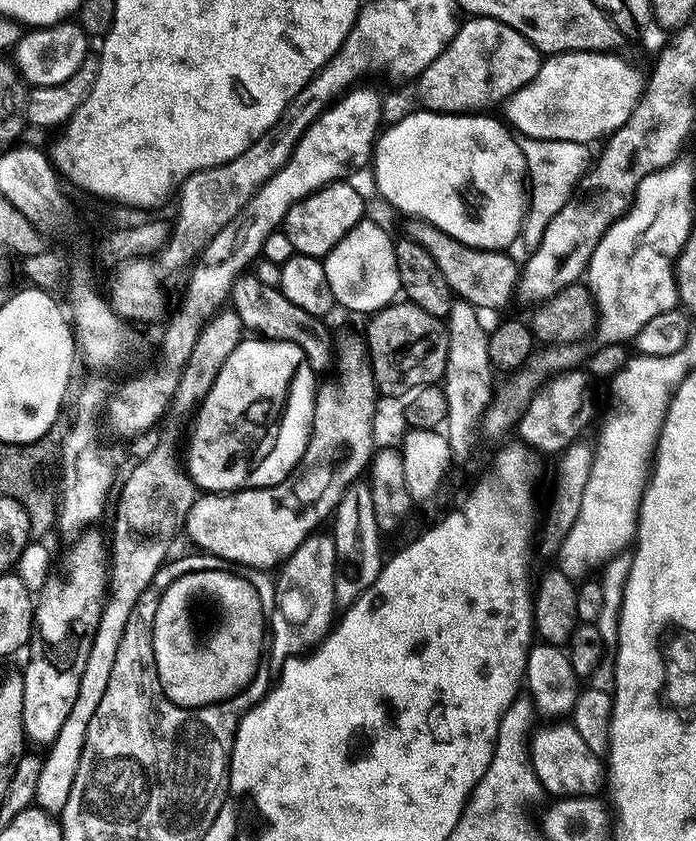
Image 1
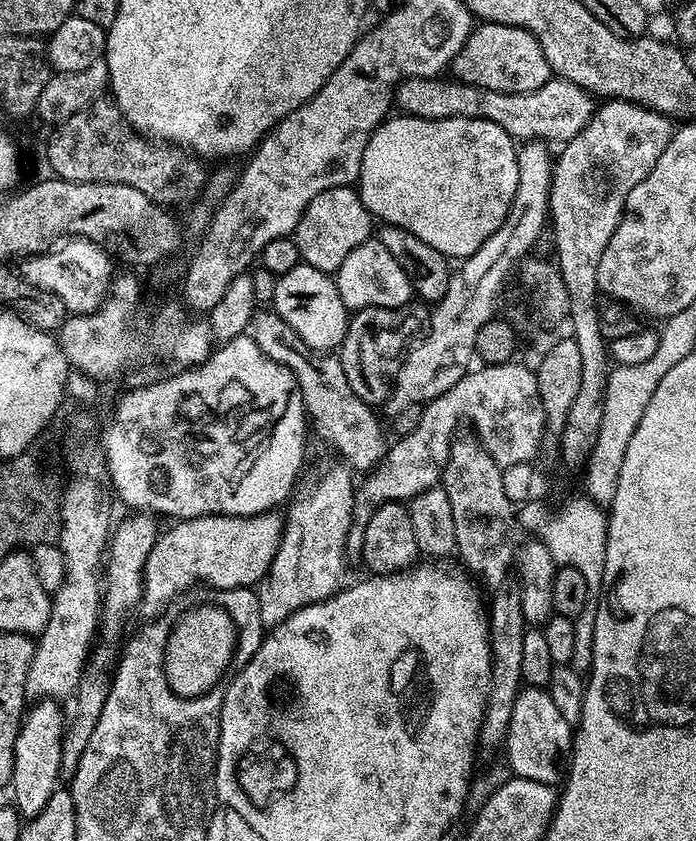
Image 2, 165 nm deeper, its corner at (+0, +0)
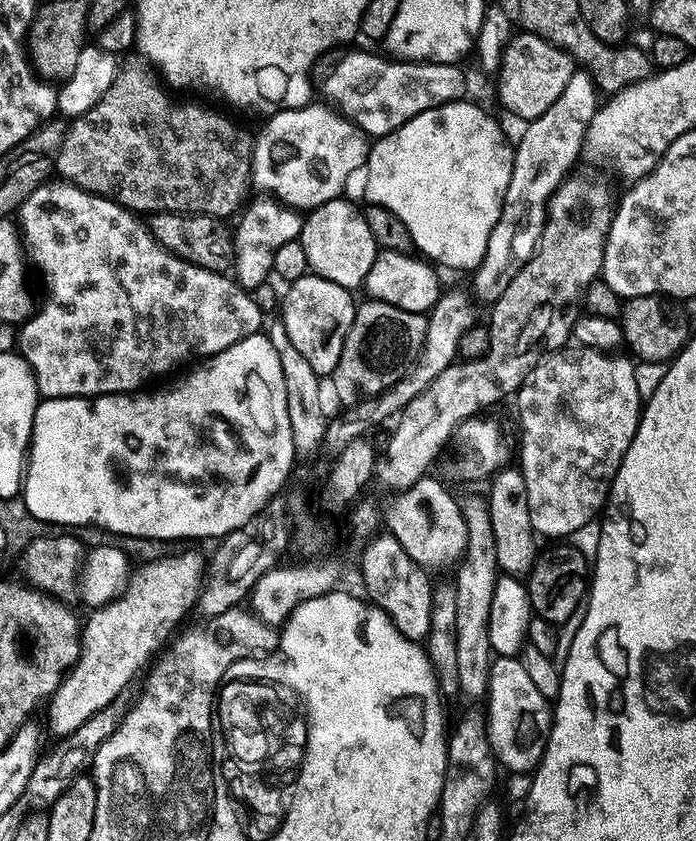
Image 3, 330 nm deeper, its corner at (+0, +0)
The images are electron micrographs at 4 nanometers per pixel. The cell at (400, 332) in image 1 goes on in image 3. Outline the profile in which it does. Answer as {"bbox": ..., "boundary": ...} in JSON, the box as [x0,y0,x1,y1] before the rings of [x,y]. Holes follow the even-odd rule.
{"bbox":[330,298,428,406],"boundary":[[[371,298],[365,299],[365,304],[361,303],[354,314],[354,322],[346,334],[346,342],[342,346],[342,358],[338,358],[338,366],[332,371],[330,383],[336,391],[336,396],[341,400],[341,405],[347,406],[355,404],[364,394],[379,394],[384,389],[397,383],[401,379],[402,373],[419,356],[426,330],[428,329],[428,318],[423,312],[411,312],[402,310],[398,306],[390,306],[381,300]]]}

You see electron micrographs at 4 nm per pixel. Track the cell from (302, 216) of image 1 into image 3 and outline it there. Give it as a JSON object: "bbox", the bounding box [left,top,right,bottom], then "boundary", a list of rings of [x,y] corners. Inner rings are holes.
{"bbox":[298,198,378,290],"boundary":[[[337,198],[311,209],[303,217],[298,239],[302,250],[306,250],[309,269],[315,275],[338,282],[343,288],[356,290],[363,285],[370,266],[374,266],[378,246],[374,234],[370,234],[370,226],[366,226],[363,211],[344,199]]]}

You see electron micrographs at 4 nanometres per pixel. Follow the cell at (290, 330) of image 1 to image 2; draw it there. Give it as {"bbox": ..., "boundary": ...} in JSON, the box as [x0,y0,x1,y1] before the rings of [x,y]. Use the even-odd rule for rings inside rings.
{"bbox":[250,310,388,471],"boundary":[[[275,310],[253,312],[250,335],[253,342],[258,346],[258,350],[262,350],[262,354],[266,354],[266,358],[286,366],[294,374],[302,394],[304,411],[310,417],[311,423],[312,420],[315,423],[314,428],[317,434],[324,441],[334,446],[355,471],[371,471],[384,459],[388,449],[388,441],[386,442],[380,422],[376,418],[377,409],[373,405],[367,404],[362,398],[358,398],[354,394],[354,390],[350,390],[350,382],[346,382],[346,370],[342,370],[339,355],[321,354],[310,346],[306,346],[306,342],[302,342],[302,338],[298,338],[298,334],[294,334],[294,330],[290,330],[290,326],[286,326],[286,322],[282,322],[282,318]]]}

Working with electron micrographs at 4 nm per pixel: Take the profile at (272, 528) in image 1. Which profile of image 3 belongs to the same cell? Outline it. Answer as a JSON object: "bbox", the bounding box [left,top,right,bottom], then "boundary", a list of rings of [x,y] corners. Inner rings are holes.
{"bbox":[47,552,205,738],"boundary":[[[196,552],[164,556],[142,565],[137,572],[135,569],[120,595],[111,604],[99,605],[93,611],[96,613],[83,621],[80,659],[47,701],[49,730],[67,738],[78,726],[89,723],[91,716],[107,709],[121,695],[120,691],[136,675],[139,677],[145,665],[165,647],[169,637],[181,627],[180,619],[197,607],[205,579],[205,557],[203,560]]]}

